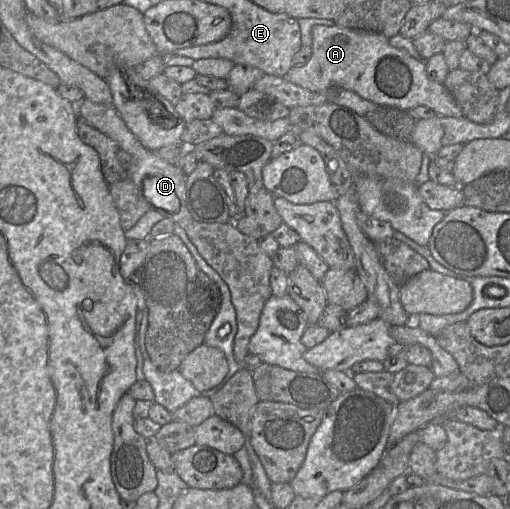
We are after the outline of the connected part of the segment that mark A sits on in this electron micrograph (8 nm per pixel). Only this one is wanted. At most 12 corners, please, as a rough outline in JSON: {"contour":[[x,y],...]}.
{"contour":[[315,25],[286,75],[315,93],[463,116],[425,60],[383,34]]}

